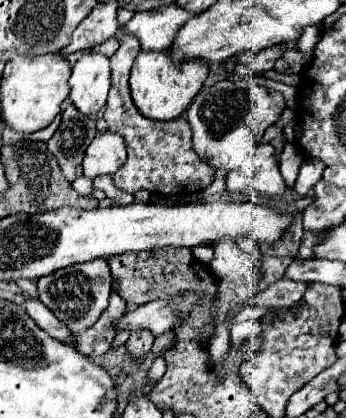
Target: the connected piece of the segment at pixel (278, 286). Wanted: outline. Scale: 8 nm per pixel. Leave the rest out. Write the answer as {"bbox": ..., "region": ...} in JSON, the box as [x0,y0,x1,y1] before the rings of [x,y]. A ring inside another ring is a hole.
{"bbox":[249,279,309,309],"region":[[[281,279],[277,283],[273,283],[271,287],[267,287],[265,291],[259,291],[249,305],[265,305],[265,307],[275,307],[275,309],[283,309],[283,307],[293,307],[305,293],[309,285],[307,283],[297,283],[291,279]]]}

